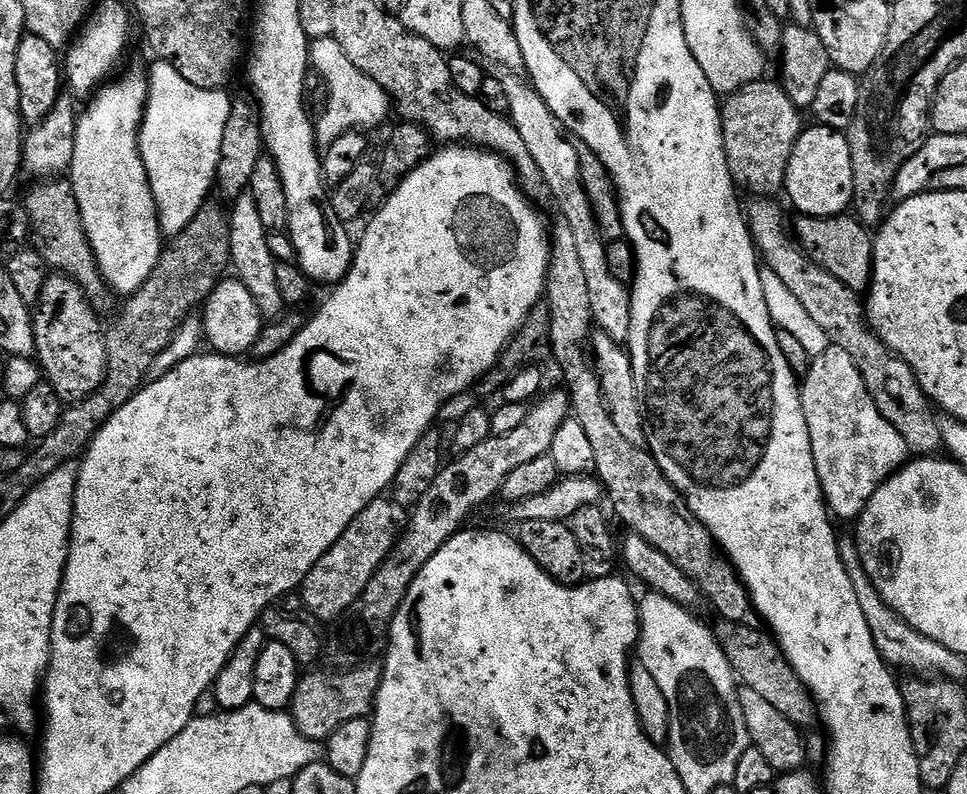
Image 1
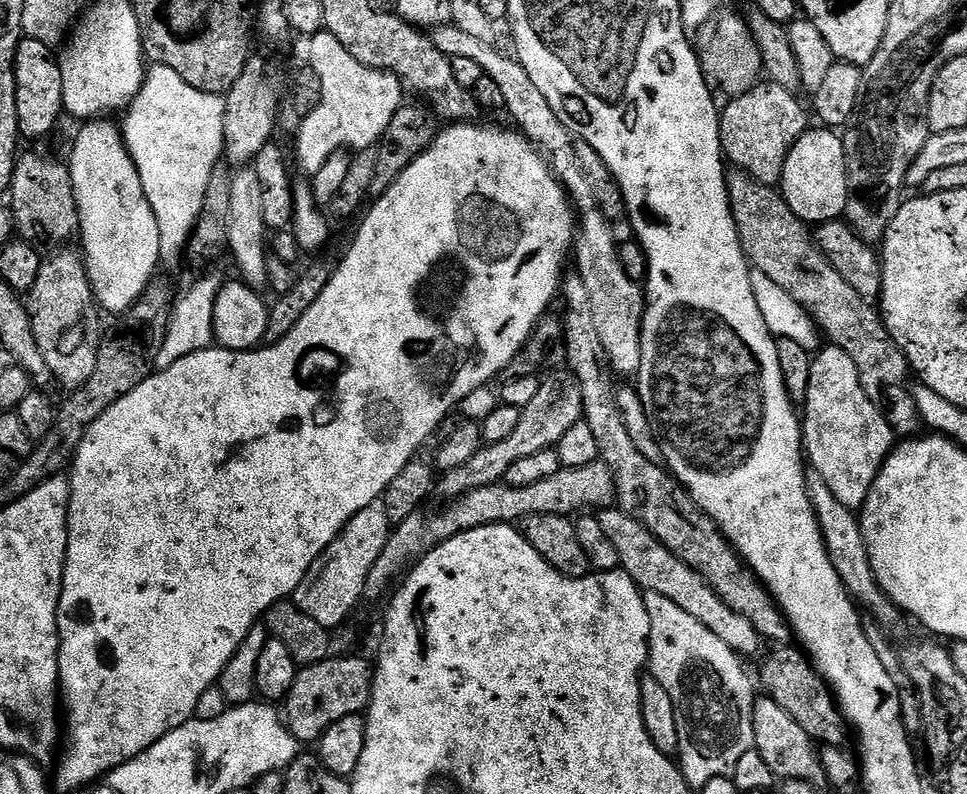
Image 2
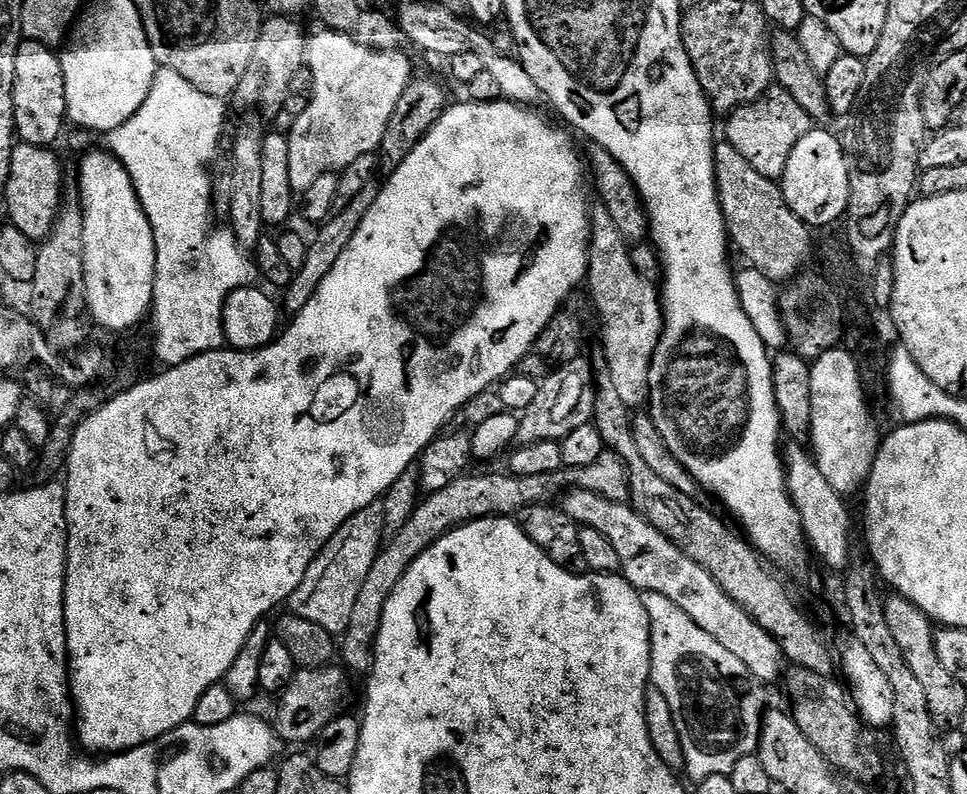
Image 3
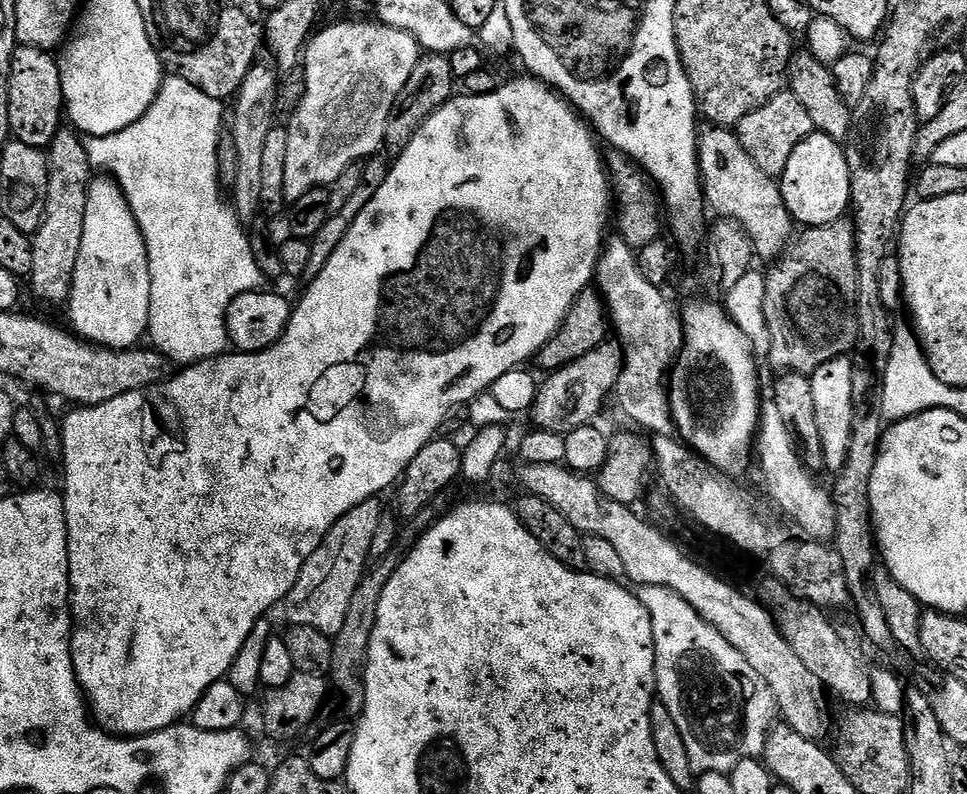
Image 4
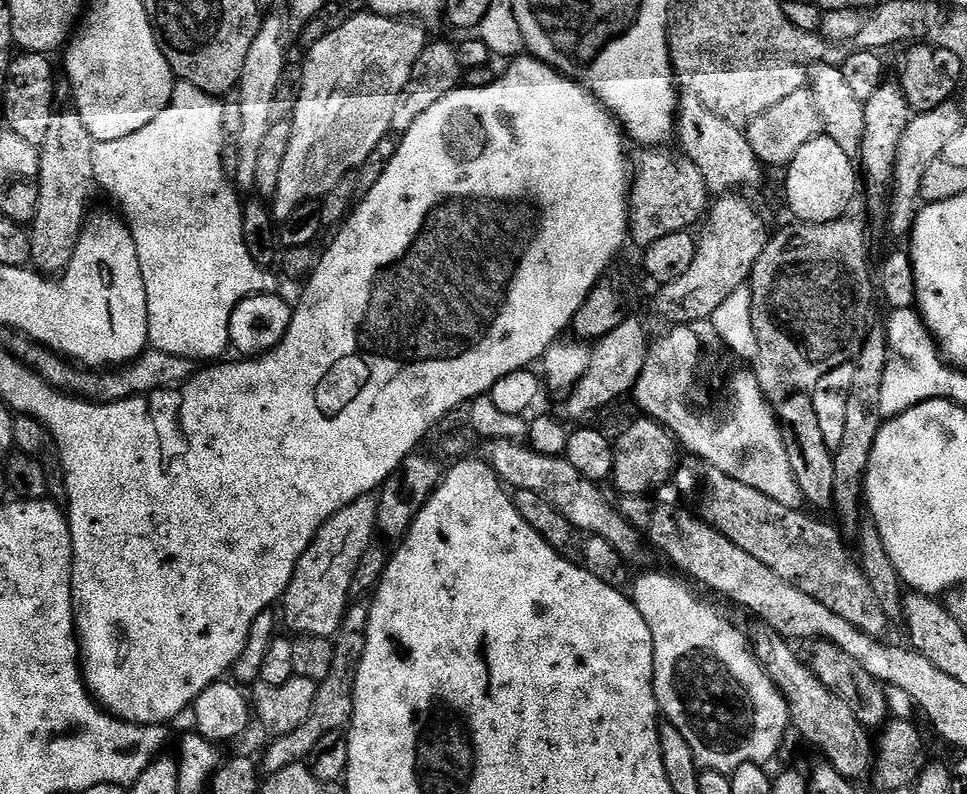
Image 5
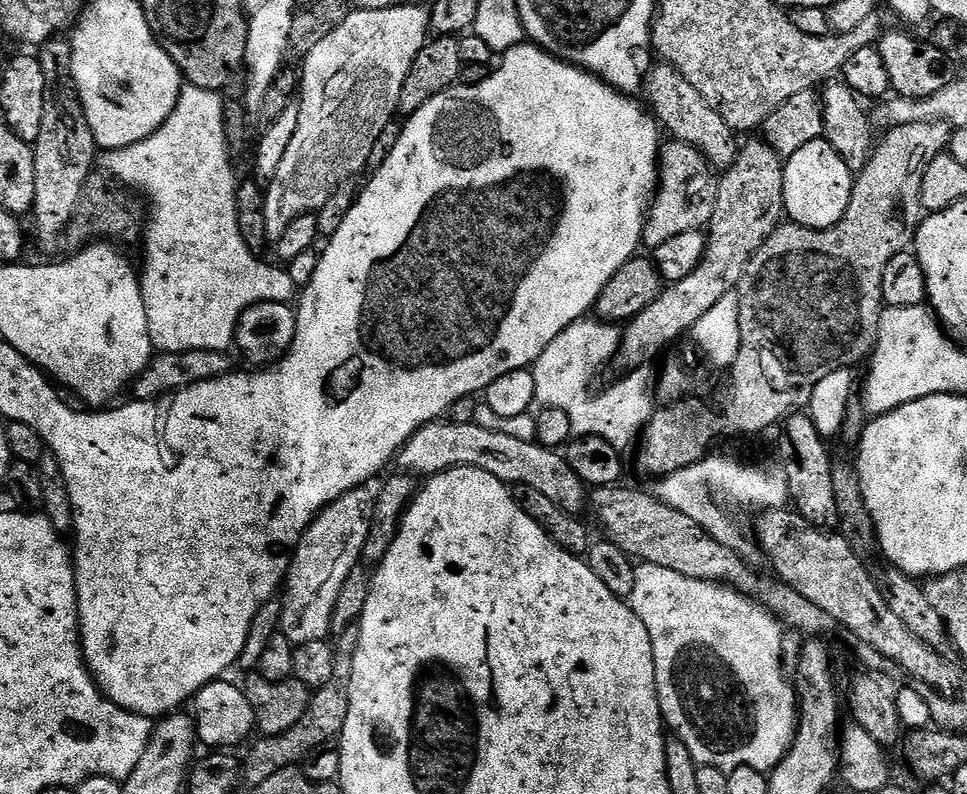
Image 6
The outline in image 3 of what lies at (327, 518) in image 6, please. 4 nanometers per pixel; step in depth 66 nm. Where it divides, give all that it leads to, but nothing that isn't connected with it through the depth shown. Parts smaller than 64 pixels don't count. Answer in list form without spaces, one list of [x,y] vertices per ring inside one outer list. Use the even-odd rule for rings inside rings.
[[[380,502],[366,506],[355,512],[343,526],[332,535],[330,542],[310,562],[310,570],[306,570],[306,578],[294,590],[294,594],[286,601],[291,615],[306,618],[306,622],[314,622],[314,626],[322,626],[333,638],[339,637],[350,626],[350,614],[354,611],[354,602],[358,599],[358,590],[362,590],[362,582],[366,582],[366,574],[370,574],[370,566],[374,566],[376,555],[384,544],[383,540],[383,506]]]

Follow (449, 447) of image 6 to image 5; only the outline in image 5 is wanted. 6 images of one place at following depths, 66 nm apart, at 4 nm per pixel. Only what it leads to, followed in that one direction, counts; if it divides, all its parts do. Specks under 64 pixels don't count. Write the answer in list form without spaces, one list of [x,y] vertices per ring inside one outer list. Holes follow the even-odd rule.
[[[493,440],[487,445],[488,456],[486,463],[491,466],[500,477],[501,481],[512,490],[531,490],[533,494],[539,494],[554,506],[575,528],[589,537],[597,536],[610,542],[625,562],[640,560],[644,552],[640,549],[642,537],[630,522],[624,520],[619,507],[608,505],[608,500],[599,492],[597,485],[591,480],[584,480],[574,466],[565,460],[563,456],[543,456],[530,447],[520,442],[511,440]]]

